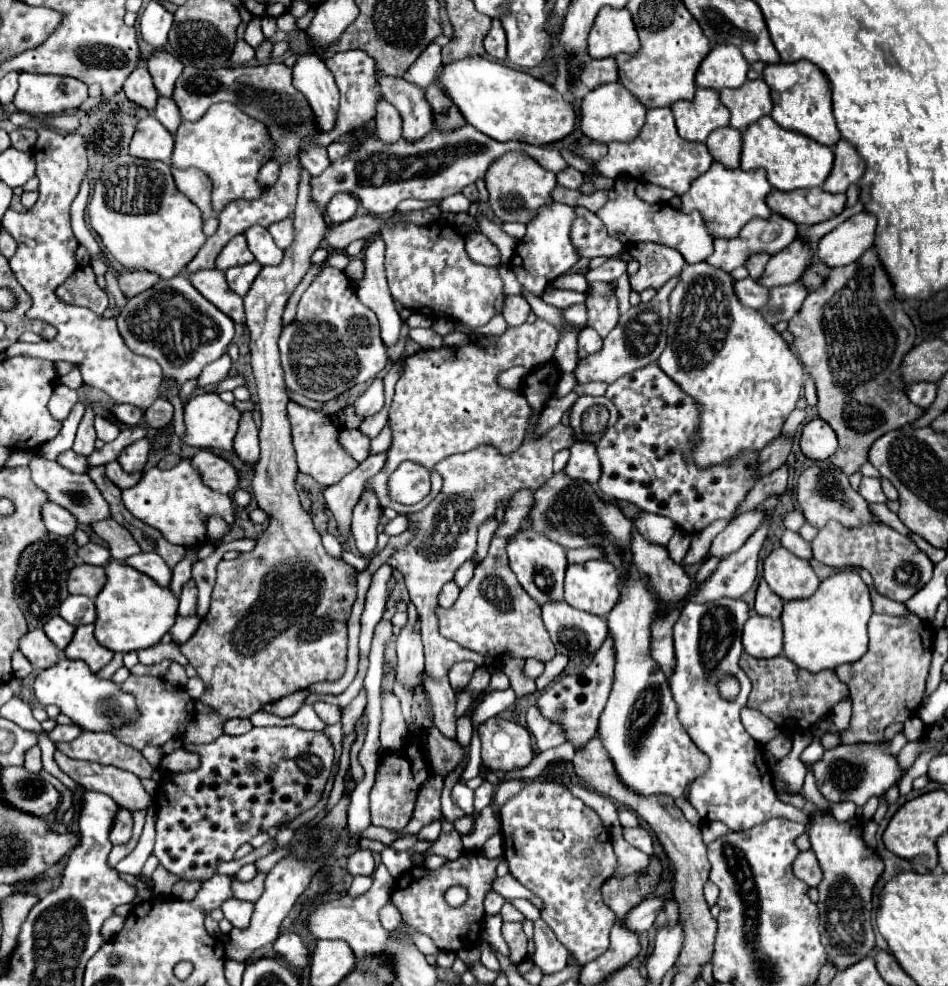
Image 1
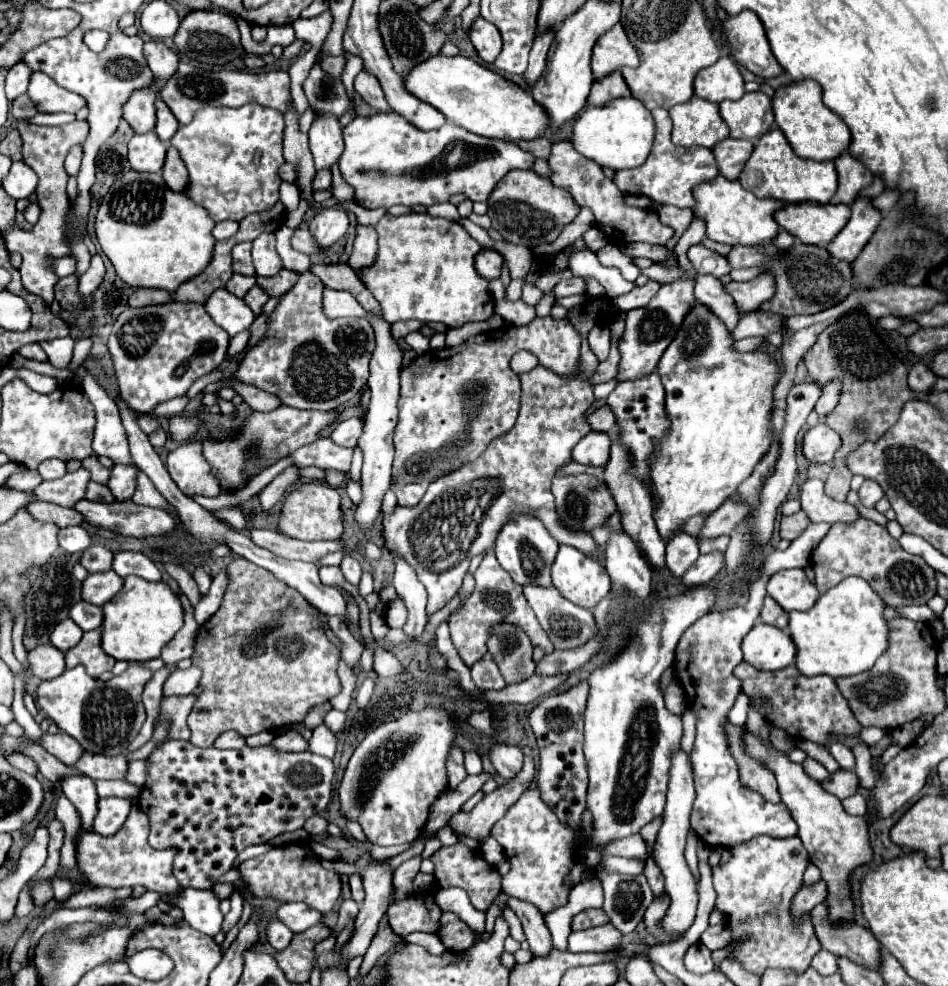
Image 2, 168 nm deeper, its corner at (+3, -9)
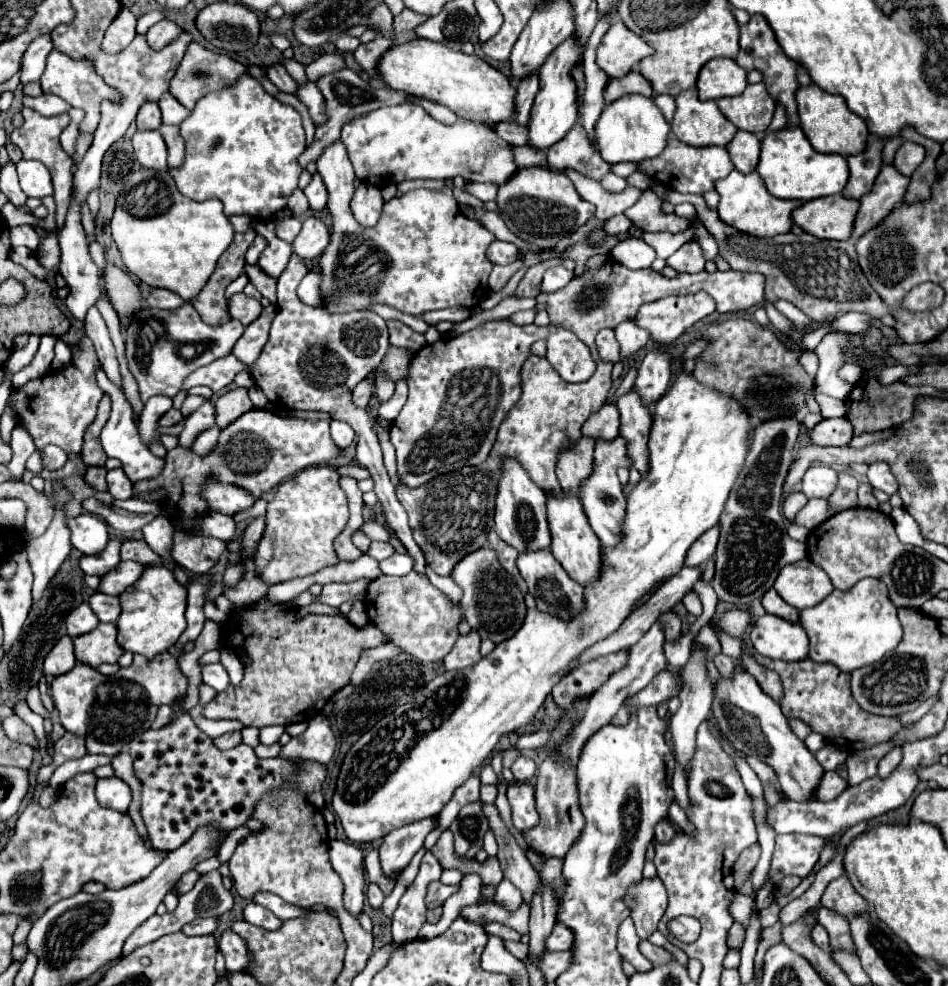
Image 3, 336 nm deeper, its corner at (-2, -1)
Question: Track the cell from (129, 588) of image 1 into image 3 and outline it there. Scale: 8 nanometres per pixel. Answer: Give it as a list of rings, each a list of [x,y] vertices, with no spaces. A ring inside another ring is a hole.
[[[157,564],[147,566],[143,576],[127,588],[121,596],[121,616],[117,620],[117,640],[119,646],[133,654],[143,654],[147,658],[157,656],[171,648],[181,632],[185,630],[185,606],[187,590],[175,580],[169,566]]]

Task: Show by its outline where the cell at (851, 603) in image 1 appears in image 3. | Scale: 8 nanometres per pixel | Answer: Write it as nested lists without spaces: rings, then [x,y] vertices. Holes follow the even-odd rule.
[[[863,578],[845,592],[833,590],[817,606],[801,610],[801,626],[809,636],[809,658],[815,662],[831,662],[841,672],[853,672],[879,662],[901,640],[897,608],[891,604],[883,582],[873,578]]]

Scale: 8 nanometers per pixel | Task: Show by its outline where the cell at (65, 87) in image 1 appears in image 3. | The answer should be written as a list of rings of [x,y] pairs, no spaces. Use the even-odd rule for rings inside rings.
[[[51,50],[49,58],[47,58],[47,68],[39,82],[41,82],[41,88],[45,94],[55,94],[55,96],[63,98],[69,106],[85,110],[83,125],[79,126],[79,132],[85,134],[95,132],[97,124],[99,124],[99,106],[105,98],[113,96],[113,90],[103,80],[99,80],[99,76],[95,74],[93,66],[87,60],[73,60],[57,50]]]

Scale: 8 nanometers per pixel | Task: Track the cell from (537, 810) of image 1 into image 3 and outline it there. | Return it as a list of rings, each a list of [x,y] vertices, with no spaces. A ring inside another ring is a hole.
[[[517,782],[509,786],[507,798],[513,812],[513,824],[527,832],[531,828],[539,826],[539,812],[535,808],[535,788],[529,782]]]

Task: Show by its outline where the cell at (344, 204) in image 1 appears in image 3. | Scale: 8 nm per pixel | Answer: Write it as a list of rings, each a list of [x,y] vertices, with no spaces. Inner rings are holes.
[[[309,216],[303,222],[301,234],[293,242],[293,252],[299,254],[305,260],[313,260],[313,258],[317,258],[317,256],[323,254],[329,236],[331,236],[329,226],[321,218]]]

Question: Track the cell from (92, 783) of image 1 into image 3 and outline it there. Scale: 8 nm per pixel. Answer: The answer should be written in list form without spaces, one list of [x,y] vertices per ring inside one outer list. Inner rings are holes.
[[[9,716],[3,720],[3,730],[5,734],[15,740],[15,742],[21,742],[21,744],[27,744],[27,746],[33,746],[35,750],[39,750],[39,740],[37,736],[33,734],[33,730],[17,716]]]

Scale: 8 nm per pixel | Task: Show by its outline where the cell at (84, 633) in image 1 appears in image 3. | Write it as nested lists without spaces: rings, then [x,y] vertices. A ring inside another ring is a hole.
[[[99,624],[89,634],[73,638],[75,642],[75,658],[93,668],[99,664],[115,664],[123,650],[117,644],[117,626],[115,624]]]

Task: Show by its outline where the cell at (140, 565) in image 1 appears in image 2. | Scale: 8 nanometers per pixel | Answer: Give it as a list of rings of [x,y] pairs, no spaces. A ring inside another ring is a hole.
[[[122,550],[114,556],[114,562],[112,562],[112,570],[118,572],[122,578],[124,576],[140,576],[144,580],[150,580],[150,582],[156,582],[160,580],[160,570],[158,566],[142,552],[130,552],[130,550]]]

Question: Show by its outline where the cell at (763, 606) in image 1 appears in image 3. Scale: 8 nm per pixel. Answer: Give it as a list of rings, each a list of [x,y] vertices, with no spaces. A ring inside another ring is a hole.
[[[773,588],[765,592],[765,596],[761,598],[761,602],[763,602],[763,608],[765,608],[769,614],[781,616],[781,618],[785,618],[785,620],[789,620],[789,622],[793,622],[793,624],[799,622],[799,610],[793,608],[793,606],[789,606]]]

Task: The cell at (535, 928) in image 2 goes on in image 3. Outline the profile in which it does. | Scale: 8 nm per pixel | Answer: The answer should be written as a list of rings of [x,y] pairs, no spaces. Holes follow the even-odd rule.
[[[485,804],[485,812],[487,812],[487,818],[491,822],[491,830],[495,832],[497,844],[499,844],[497,858],[499,858],[499,864],[503,868],[503,876],[507,880],[511,880],[521,890],[523,902],[527,906],[531,906],[531,896],[535,896],[535,892],[539,890],[541,880],[539,880],[537,872],[533,870],[533,866],[529,864],[525,852],[517,846],[515,838],[503,826],[503,822],[497,814],[497,808],[493,804]]]

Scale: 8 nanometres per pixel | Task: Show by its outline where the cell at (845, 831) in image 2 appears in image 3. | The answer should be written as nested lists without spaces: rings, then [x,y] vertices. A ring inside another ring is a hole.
[[[749,672],[735,674],[733,680],[719,678],[713,698],[713,714],[717,716],[717,722],[733,748],[745,752],[747,756],[757,756],[775,770],[781,790],[789,800],[815,800],[815,788],[819,786],[819,778],[823,778],[823,768],[807,750],[807,746],[791,732],[779,704],[763,694],[763,690]]]

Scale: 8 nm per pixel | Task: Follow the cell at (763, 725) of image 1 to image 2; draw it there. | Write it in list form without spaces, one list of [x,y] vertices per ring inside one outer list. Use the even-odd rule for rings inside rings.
[[[740,692],[732,710],[730,710],[730,714],[728,714],[728,718],[730,718],[732,724],[744,726],[746,724],[746,714],[748,714],[748,696],[744,692]]]

